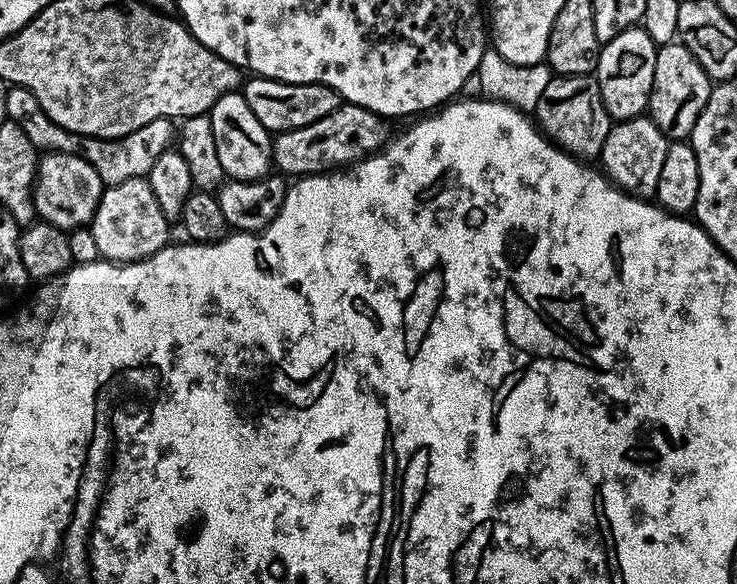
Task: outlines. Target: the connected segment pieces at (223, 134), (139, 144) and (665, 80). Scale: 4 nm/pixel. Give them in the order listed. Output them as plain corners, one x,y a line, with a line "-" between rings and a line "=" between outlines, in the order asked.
243,91
222,94
222,98
214,102
210,115
215,149
218,150
218,161
221,162
225,177
233,180
261,180
273,171
273,133
262,126
258,118
254,118
254,110
250,110
250,102
246,102
=
15,86
9,87
6,94
6,116
18,126
22,126
22,130
26,130
26,138
30,138
30,142
37,150
74,152
89,160
94,170
98,170
105,185
124,182
131,176
147,177
150,166
154,166
154,158
158,158
158,154
162,154
174,140
174,124
166,116
154,118
154,122
146,122
146,126
120,136
116,140
103,140
97,136
80,136
77,132
71,132
54,123
42,110
38,98
30,94
30,90
=
661,44
656,49
654,86
648,99
647,115
651,116
669,141
688,140
710,98
714,81
706,74
698,58
684,44

